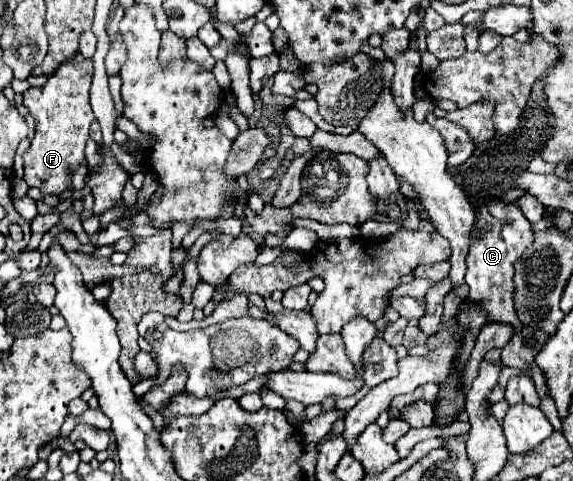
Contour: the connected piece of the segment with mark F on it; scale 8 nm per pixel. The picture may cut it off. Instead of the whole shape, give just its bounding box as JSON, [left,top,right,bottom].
[22,53,94,195]

